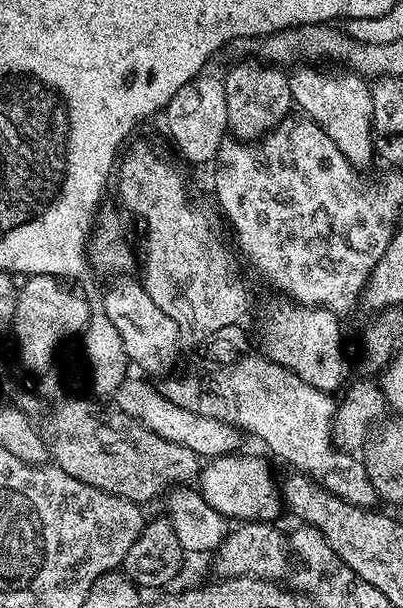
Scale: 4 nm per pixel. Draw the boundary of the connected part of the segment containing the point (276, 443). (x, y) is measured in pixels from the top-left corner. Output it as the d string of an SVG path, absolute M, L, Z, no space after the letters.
M234 323L233 325L225 325L225 329L217 329L217 333L213 333L210 339L206 340L205 346L207 347L203 351L203 355L207 360L200 365L199 371L187 371L184 375L172 374L170 377L172 379L164 378L161 383L161 390L166 399L172 399L174 403L180 403L185 409L193 409L195 415L204 415L205 417L213 417L214 419L220 419L226 423L232 423L235 427L242 429L244 432L252 431L269 450L273 451L279 458L285 459L289 463L293 463L294 467L298 472L304 473L311 476L316 483L321 484L322 487L326 488L327 491L331 491L334 495L337 495L349 501L350 503L356 503L358 507L370 508L371 503L374 499L377 499L377 492L373 481L369 479L369 473L365 469L362 458L356 457L355 459L350 450L340 450L336 446L335 436L332 432L332 427L334 425L335 411L336 411L336 400L332 398L328 392L322 391L321 389L315 389L313 385L306 383L297 375L297 373L290 371L289 369L277 365L273 361L269 361L266 355L260 353L258 350L255 351L251 348L251 343L247 340L247 335L242 331L242 326L239 323Z

